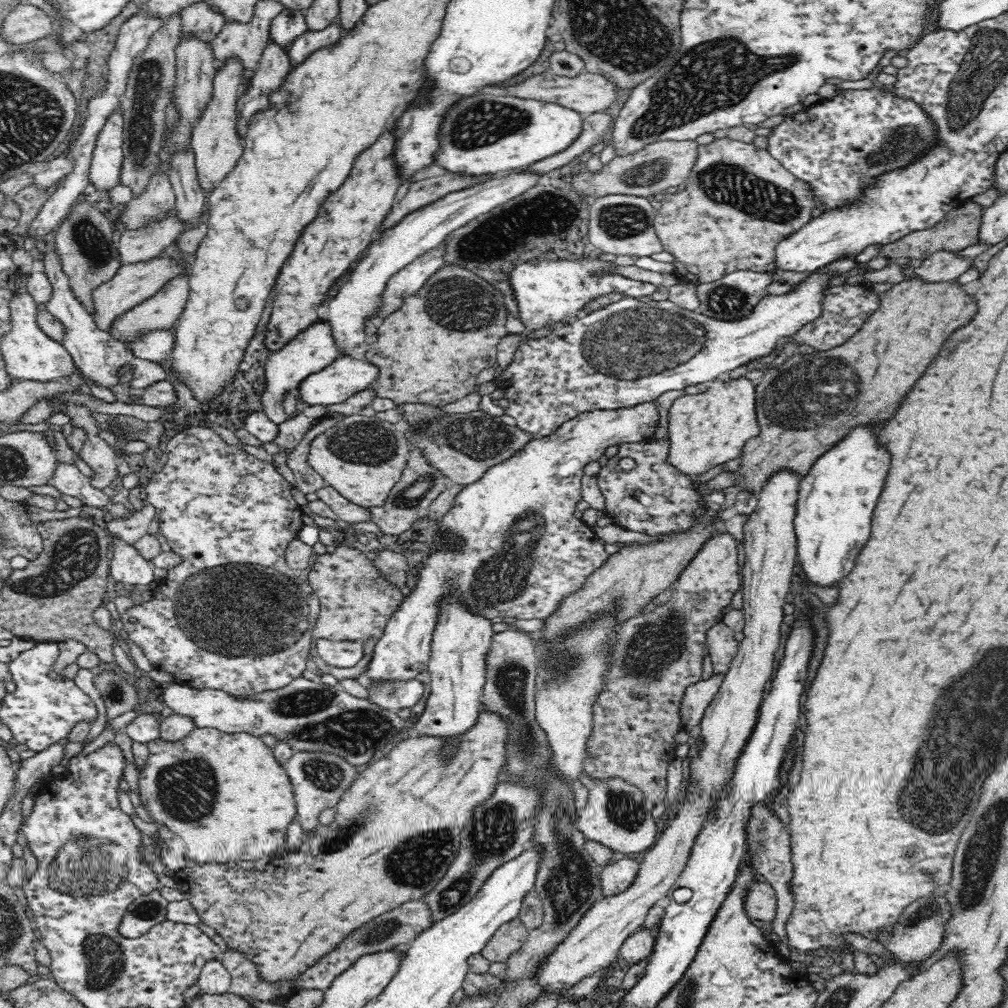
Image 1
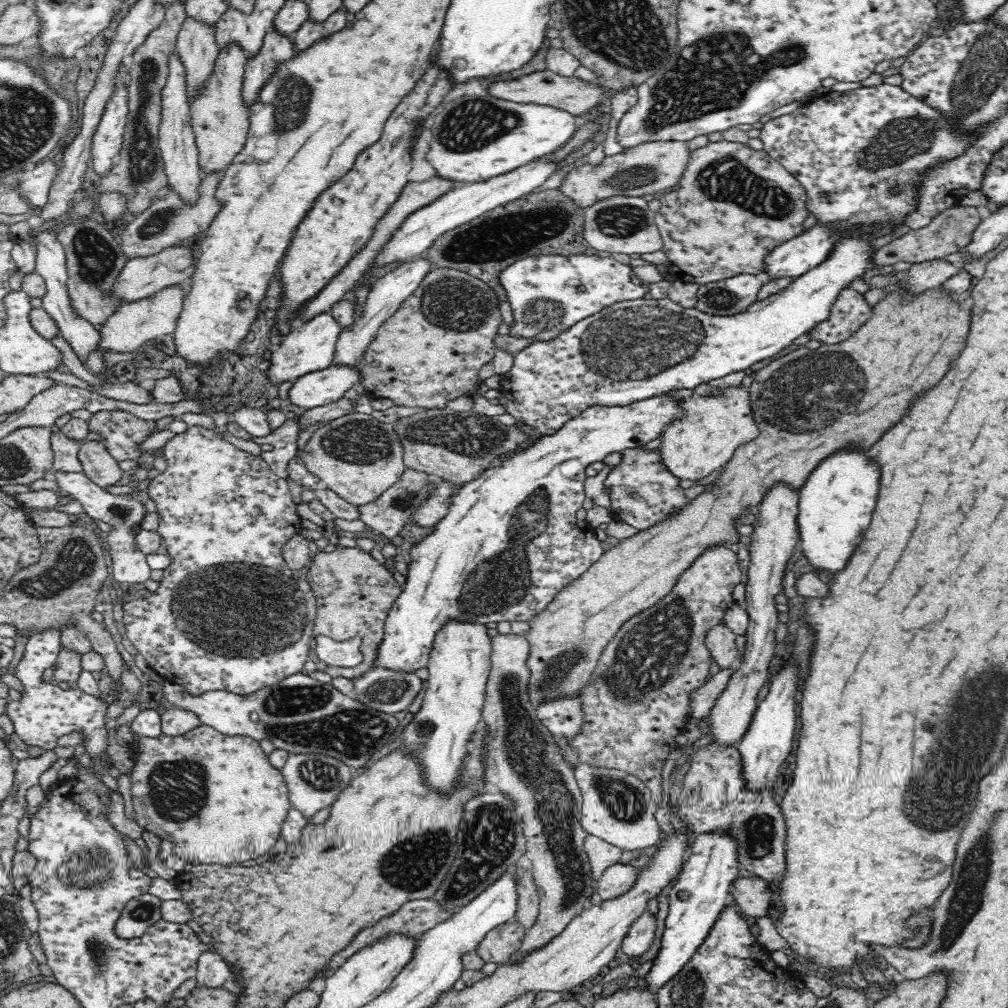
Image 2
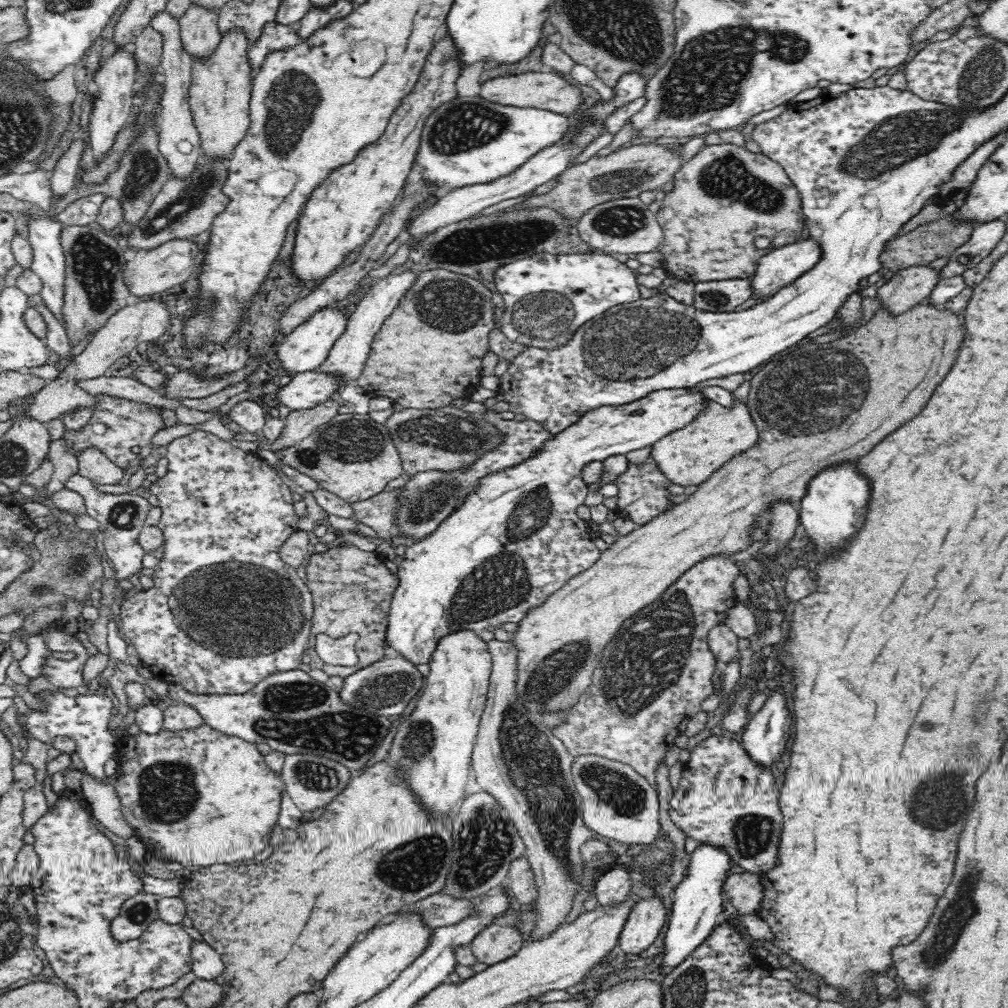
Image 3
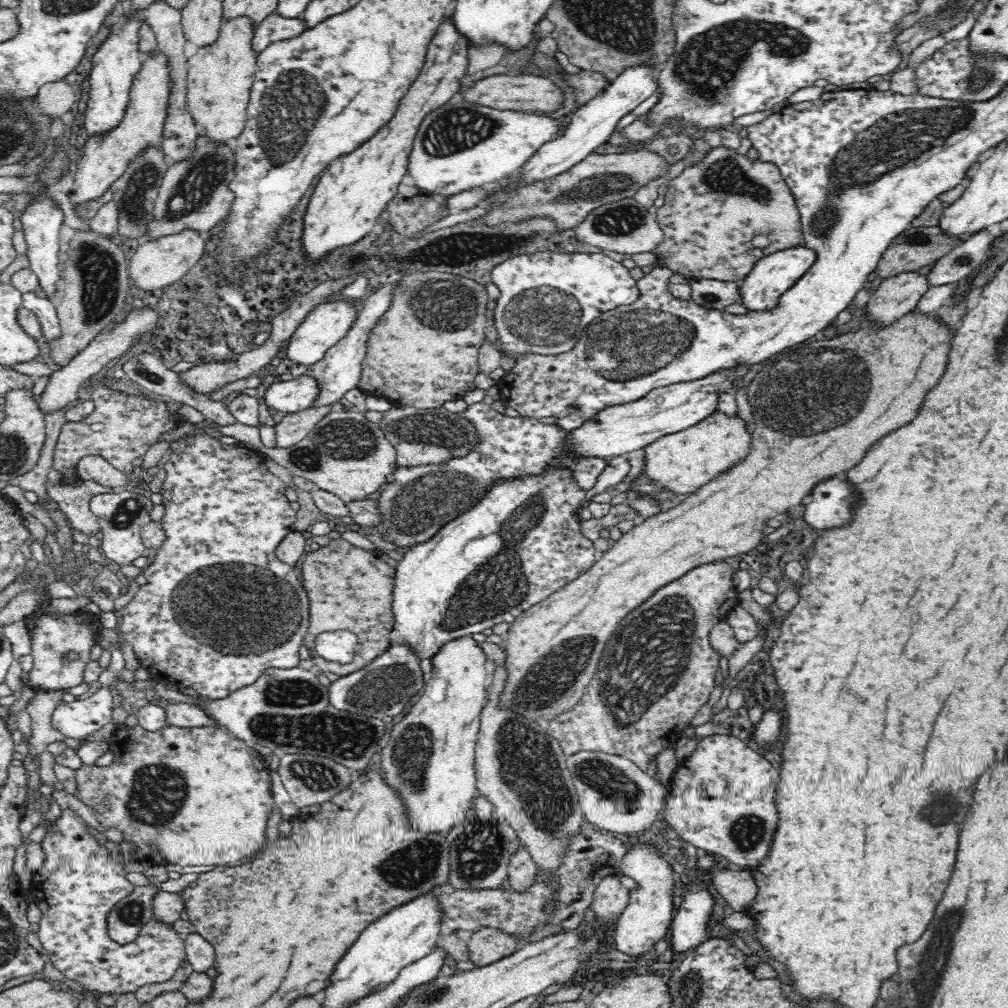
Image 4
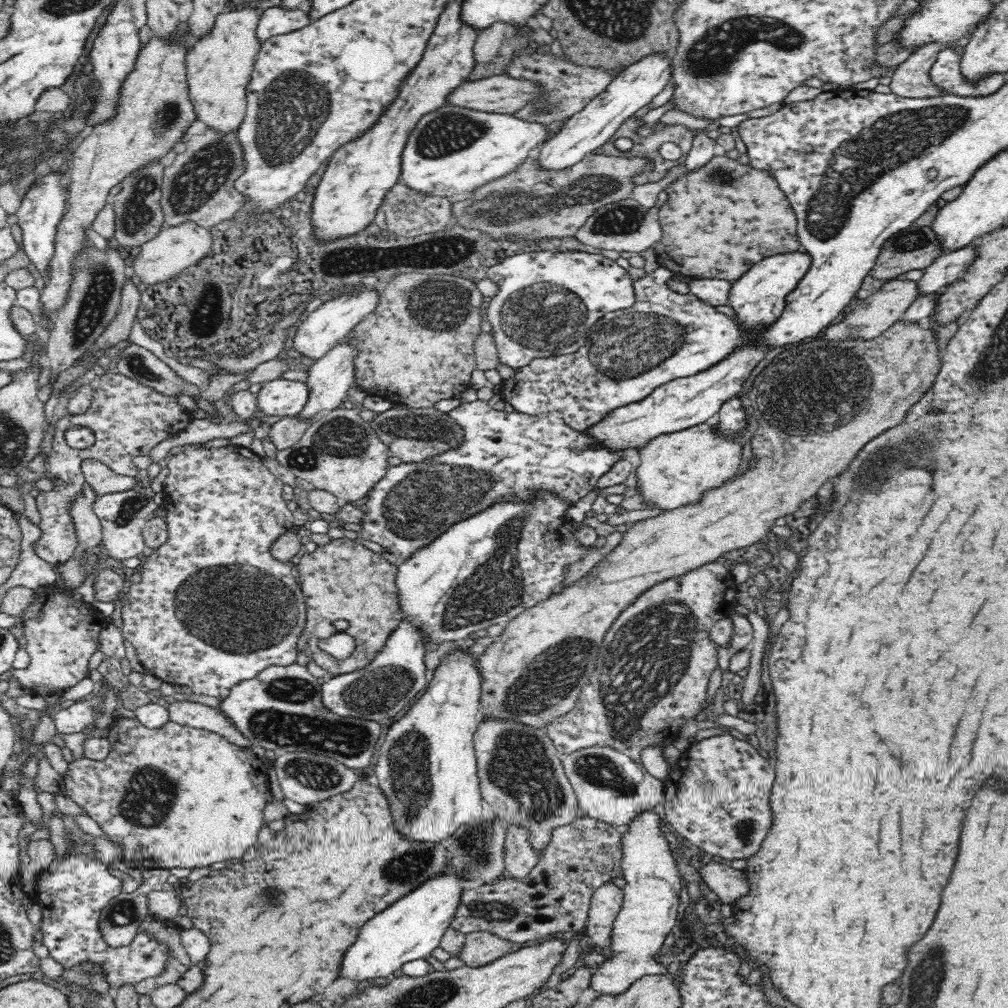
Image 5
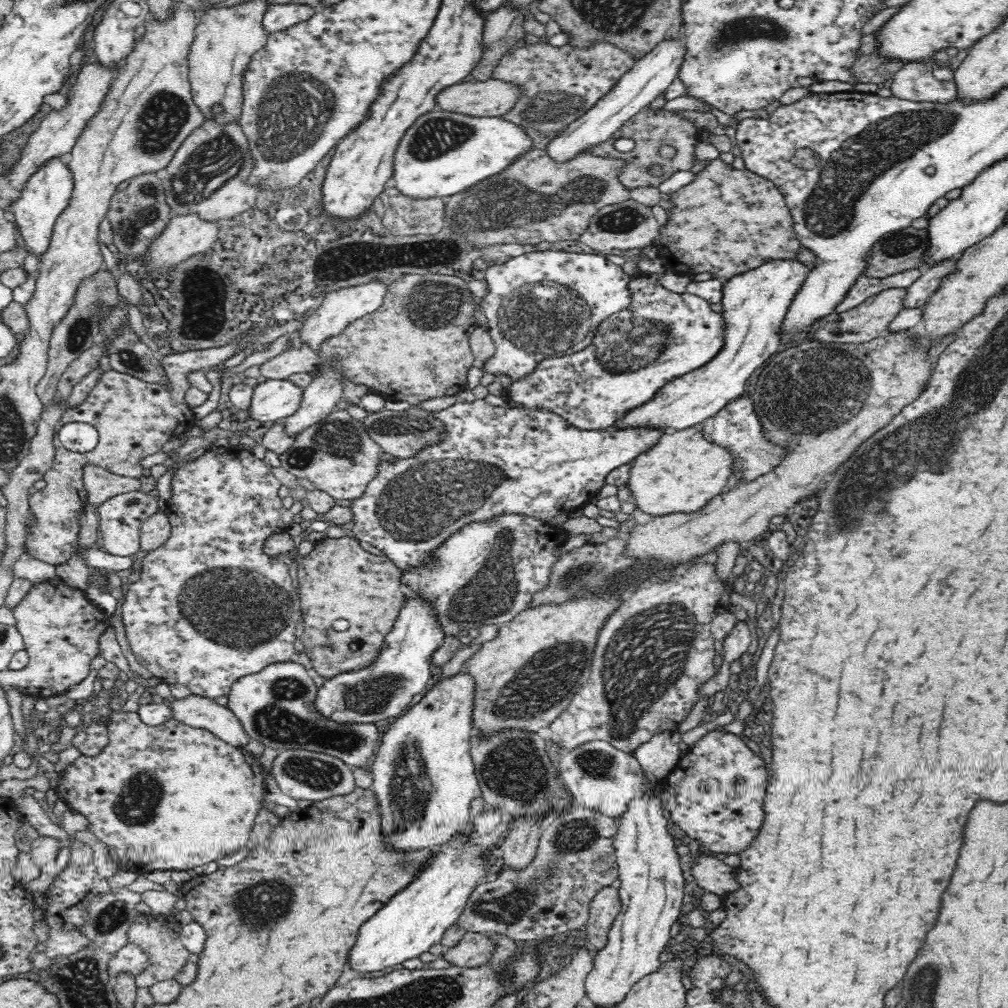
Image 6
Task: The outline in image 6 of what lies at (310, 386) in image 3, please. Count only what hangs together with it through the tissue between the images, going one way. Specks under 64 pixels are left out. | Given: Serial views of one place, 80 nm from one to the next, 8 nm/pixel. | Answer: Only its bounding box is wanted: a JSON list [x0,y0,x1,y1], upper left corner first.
[248,379,303,422]

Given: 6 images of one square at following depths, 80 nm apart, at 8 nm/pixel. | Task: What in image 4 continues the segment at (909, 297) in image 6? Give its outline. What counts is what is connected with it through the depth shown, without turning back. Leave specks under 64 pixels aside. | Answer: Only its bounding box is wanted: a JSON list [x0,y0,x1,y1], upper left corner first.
[926,229,994,287]

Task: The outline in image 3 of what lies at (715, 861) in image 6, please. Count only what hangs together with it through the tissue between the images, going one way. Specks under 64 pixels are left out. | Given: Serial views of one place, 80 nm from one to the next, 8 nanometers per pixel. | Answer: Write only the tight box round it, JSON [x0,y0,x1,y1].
[722,871,762,914]

